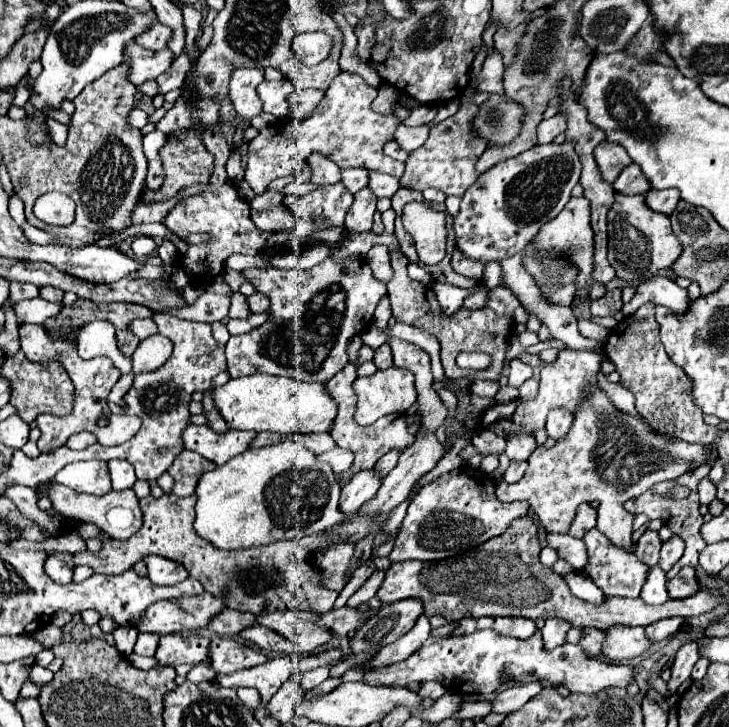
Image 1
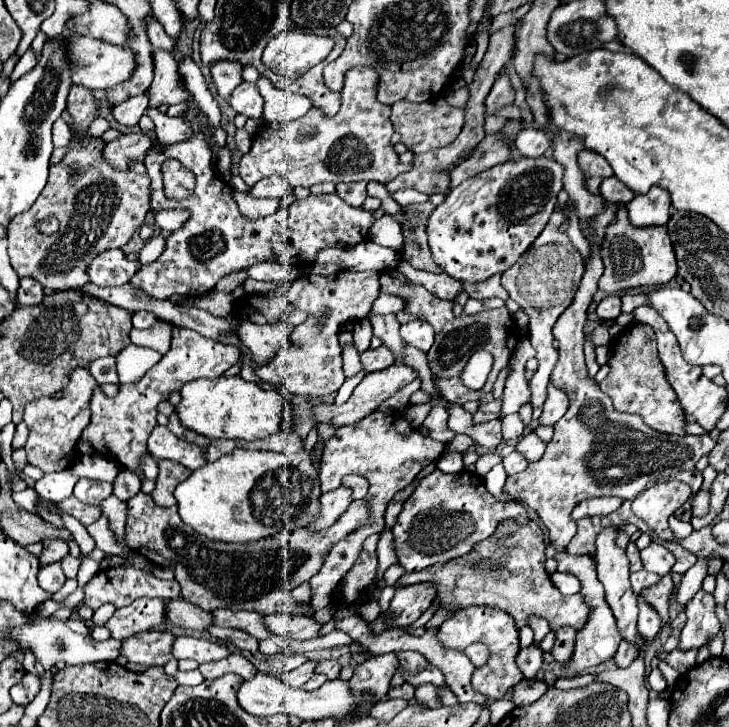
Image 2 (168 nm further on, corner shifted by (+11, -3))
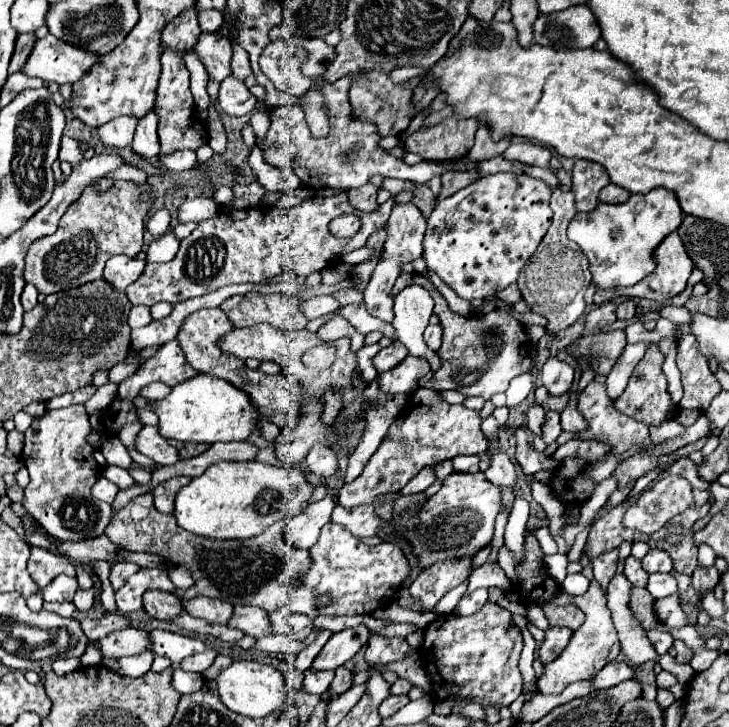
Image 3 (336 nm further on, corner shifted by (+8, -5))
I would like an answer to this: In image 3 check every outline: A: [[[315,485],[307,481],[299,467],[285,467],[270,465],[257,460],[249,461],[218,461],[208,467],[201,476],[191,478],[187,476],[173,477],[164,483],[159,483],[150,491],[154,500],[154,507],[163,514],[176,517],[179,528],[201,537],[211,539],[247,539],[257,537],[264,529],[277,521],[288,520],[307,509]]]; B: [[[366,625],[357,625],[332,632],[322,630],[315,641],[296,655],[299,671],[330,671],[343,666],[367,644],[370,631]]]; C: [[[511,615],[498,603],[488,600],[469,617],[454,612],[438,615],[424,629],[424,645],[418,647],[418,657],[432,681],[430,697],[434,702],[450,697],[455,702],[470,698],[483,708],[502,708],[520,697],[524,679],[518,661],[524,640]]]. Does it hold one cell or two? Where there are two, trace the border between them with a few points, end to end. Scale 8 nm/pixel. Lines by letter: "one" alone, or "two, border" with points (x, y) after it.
A: two, border (192, 478), (174, 496), (174, 509), (172, 513)
B: two, border (332, 632), (312, 660), (308, 669)
C: one

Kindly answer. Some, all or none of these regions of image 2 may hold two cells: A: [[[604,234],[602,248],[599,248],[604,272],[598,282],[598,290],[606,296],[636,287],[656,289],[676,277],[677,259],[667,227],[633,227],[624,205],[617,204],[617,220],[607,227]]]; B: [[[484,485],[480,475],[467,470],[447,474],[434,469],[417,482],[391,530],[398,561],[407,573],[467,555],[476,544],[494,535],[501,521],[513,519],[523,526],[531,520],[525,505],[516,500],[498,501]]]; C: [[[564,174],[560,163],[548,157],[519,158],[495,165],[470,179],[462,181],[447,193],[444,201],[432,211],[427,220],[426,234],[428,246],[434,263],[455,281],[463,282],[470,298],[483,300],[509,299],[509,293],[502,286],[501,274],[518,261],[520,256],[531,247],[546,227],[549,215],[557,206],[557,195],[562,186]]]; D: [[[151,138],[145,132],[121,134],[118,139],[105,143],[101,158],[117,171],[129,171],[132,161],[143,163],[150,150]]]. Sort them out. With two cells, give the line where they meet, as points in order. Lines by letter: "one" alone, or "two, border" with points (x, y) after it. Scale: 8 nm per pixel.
A: one
B: one
C: two, border (500, 274), (496, 273), (490, 278), (479, 282), (463, 282)
D: one

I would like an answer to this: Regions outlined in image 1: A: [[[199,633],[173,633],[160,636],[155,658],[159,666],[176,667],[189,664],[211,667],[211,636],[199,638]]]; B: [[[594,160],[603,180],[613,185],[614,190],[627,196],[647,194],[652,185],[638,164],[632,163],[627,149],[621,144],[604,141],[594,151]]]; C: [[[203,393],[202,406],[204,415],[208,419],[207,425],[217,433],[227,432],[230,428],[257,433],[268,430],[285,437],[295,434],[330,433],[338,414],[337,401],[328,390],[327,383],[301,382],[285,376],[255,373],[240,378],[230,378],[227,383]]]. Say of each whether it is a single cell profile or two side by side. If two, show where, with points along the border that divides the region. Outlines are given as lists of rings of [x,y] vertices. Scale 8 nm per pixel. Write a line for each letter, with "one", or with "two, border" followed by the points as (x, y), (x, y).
A: one
B: two, border (631, 163), (612, 181), (613, 184)
C: two, border (213, 388), (214, 405), (230, 427)

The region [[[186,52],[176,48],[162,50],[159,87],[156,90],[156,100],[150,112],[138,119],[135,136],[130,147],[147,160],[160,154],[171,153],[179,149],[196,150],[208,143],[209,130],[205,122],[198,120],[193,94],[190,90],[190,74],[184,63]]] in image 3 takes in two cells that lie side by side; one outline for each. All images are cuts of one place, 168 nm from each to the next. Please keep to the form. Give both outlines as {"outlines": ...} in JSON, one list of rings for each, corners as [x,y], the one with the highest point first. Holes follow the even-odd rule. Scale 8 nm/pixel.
{"outlines":[[[[176,48],[162,50],[159,87],[156,90],[154,106],[159,119],[158,136],[160,141],[160,154],[171,153],[179,149],[196,150],[201,145],[208,143],[209,130],[205,122],[198,120],[193,94],[190,90],[190,74],[184,63],[186,52]]],[[[153,106],[150,112],[147,112],[147,114],[144,114],[144,117],[138,119],[135,136],[130,145],[135,153],[147,160],[160,155],[158,124],[159,119],[156,108]]]]}

